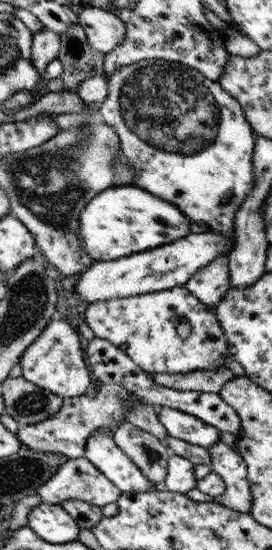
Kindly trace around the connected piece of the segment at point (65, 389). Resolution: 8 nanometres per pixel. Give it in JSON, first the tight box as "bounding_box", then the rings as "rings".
{"bounding_box":[19,319,91,399],"rings":[[[74,319],[50,320],[39,337],[25,349],[19,358],[21,377],[61,399],[84,395],[91,380],[84,363],[84,343],[78,337]]]}

